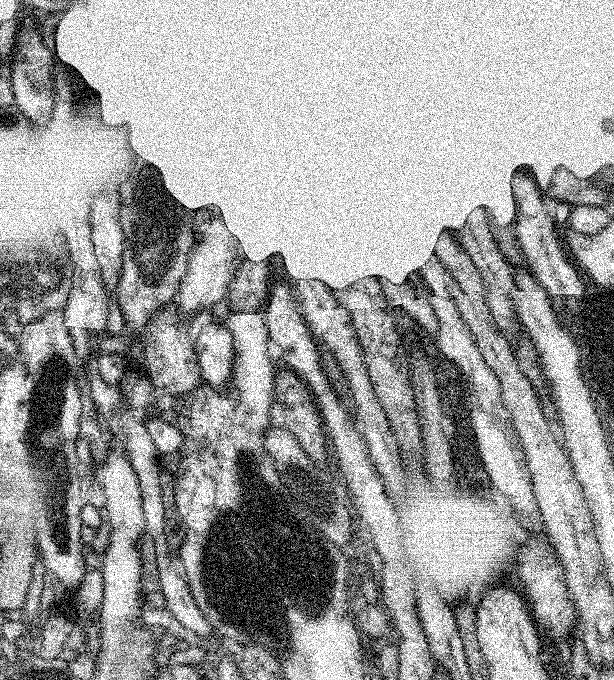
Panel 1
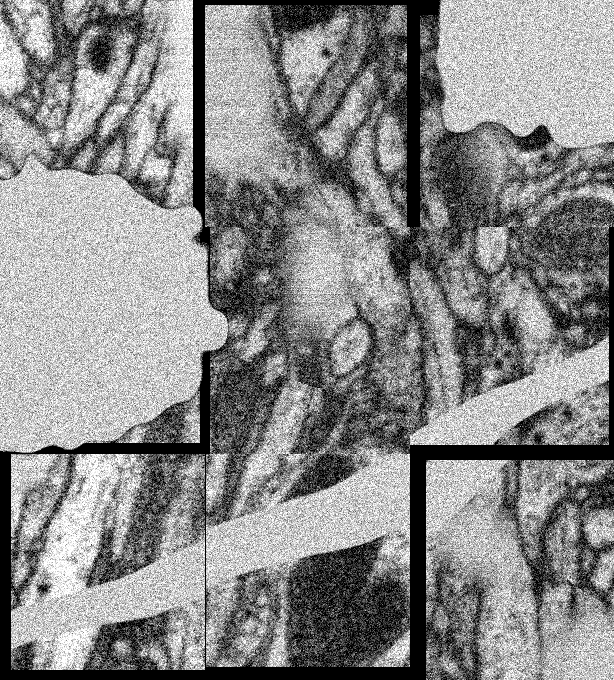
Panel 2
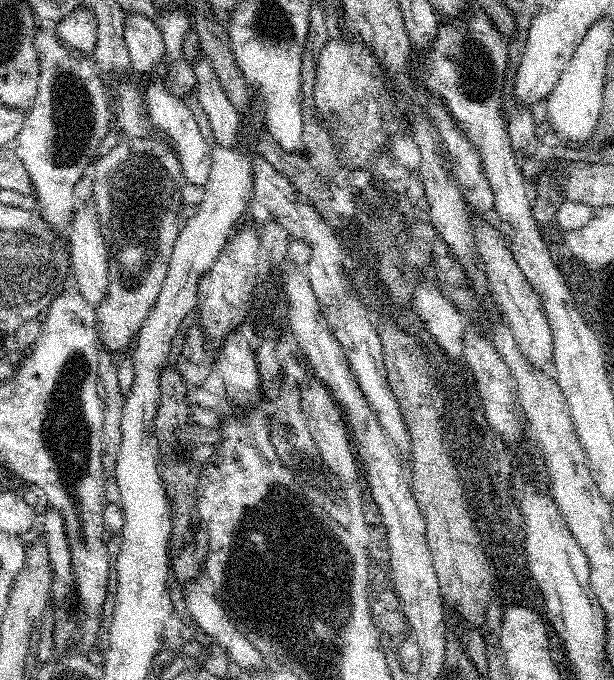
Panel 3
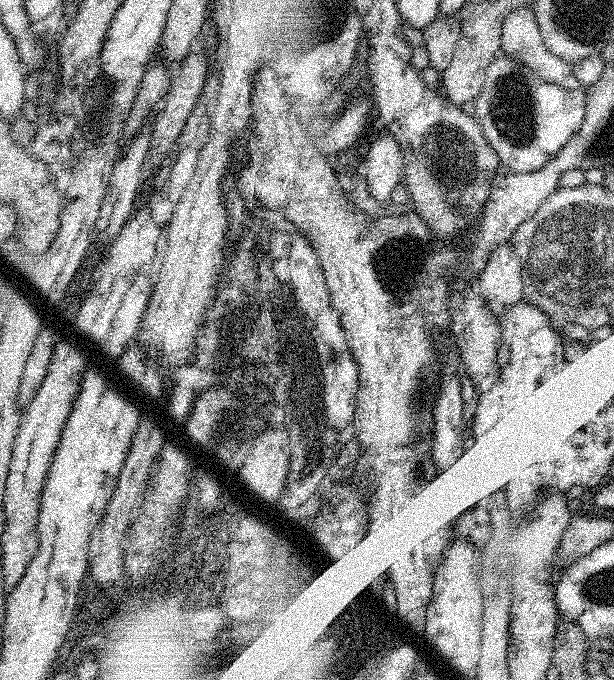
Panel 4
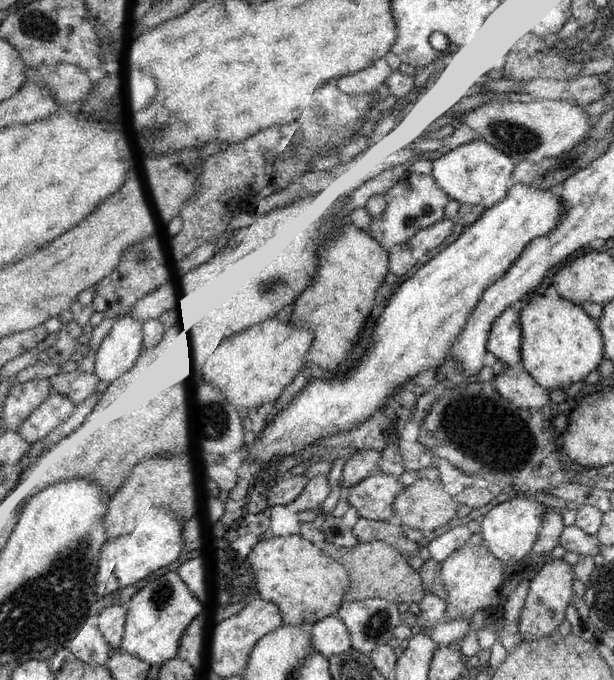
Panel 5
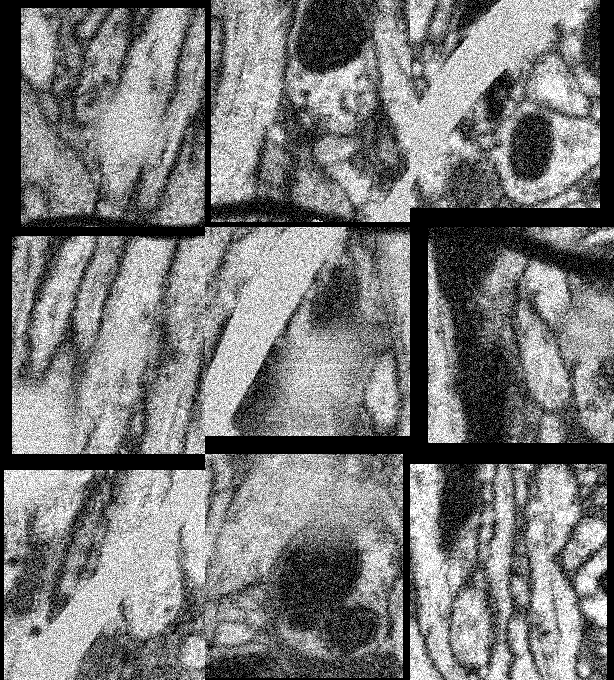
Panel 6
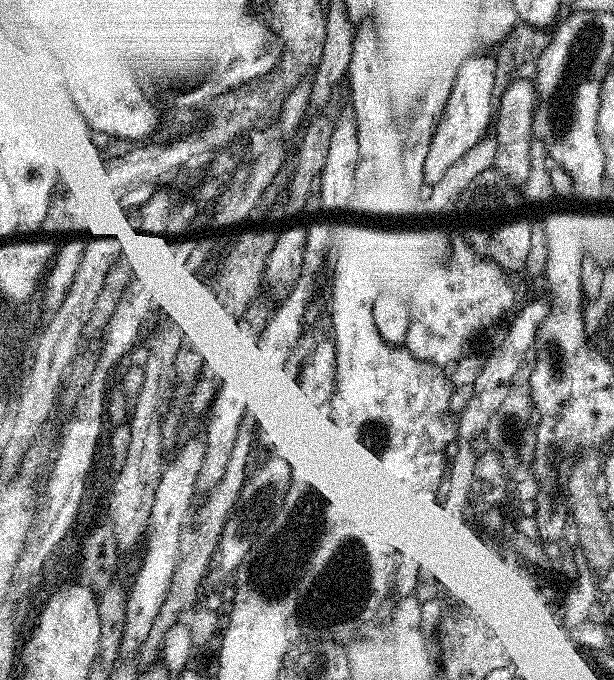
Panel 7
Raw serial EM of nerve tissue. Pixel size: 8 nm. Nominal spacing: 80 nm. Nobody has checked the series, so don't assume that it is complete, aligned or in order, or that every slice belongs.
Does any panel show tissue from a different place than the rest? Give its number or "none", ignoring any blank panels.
5

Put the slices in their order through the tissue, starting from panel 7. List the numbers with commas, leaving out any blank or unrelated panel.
7, 1, 3, 2, 4, 6

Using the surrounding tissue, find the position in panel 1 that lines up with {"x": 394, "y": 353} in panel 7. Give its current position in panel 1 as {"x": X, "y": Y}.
{"x": 215, "y": 378}

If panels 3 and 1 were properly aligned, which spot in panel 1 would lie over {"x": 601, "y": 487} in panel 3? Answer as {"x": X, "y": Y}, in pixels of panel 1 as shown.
{"x": 582, "y": 487}

